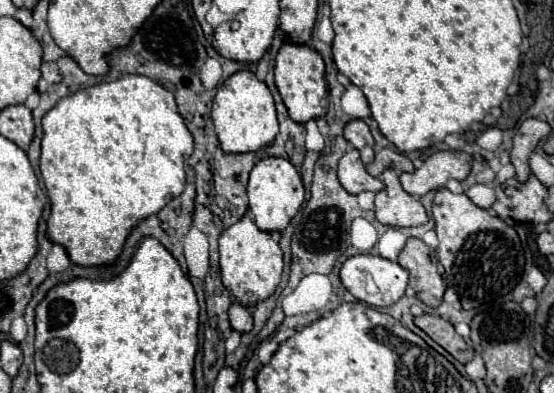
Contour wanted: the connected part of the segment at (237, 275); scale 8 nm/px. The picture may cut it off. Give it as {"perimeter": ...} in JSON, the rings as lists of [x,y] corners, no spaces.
{"perimeter":[[[244,216],[240,222],[222,232],[218,246],[220,246],[222,284],[234,296],[236,304],[252,308],[260,300],[266,300],[274,294],[276,286],[280,284],[284,264],[282,264],[282,250],[268,232],[258,230],[258,226],[248,216]]]}

